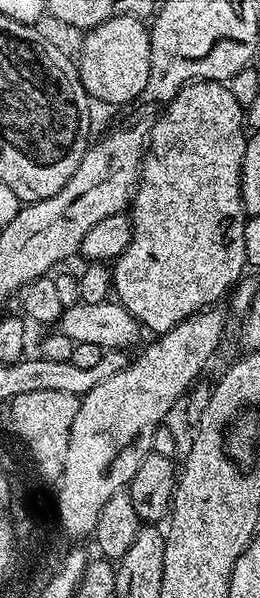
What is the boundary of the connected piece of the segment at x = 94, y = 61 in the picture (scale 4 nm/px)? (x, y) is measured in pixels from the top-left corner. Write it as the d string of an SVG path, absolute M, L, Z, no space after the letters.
M115 16L96 28L84 32L81 54L78 57L80 81L93 100L101 100L115 106L139 101L144 94L146 78L150 78L150 32L145 21L138 16Z

